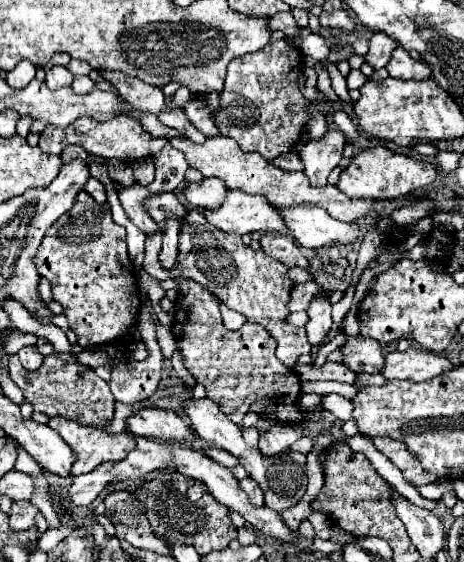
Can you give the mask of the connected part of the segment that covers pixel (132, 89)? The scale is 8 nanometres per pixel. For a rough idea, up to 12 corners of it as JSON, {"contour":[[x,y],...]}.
{"contour":[[102,72],[138,110],[162,112],[164,94],[122,72]]}

